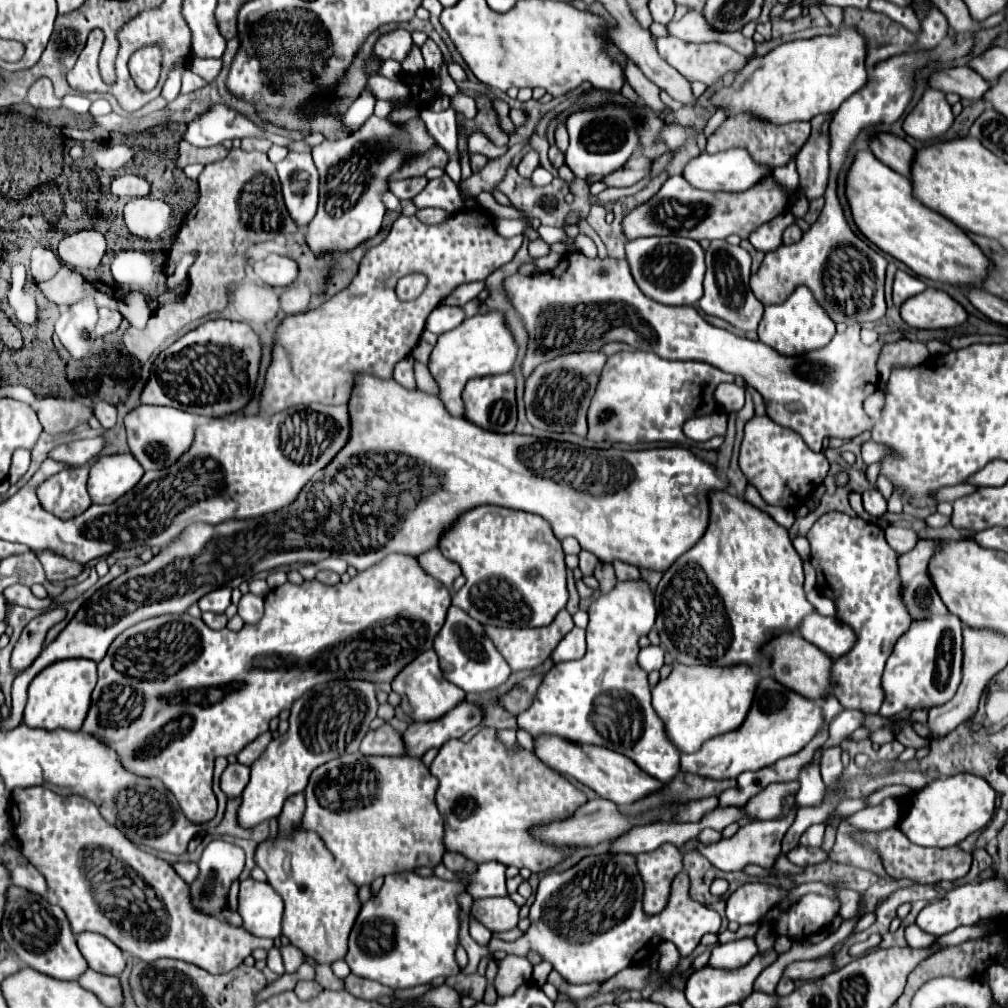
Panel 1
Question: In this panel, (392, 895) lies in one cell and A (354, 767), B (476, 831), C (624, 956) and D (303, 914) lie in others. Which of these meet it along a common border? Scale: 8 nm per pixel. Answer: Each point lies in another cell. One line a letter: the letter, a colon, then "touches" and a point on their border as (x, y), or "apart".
A: touches (399, 872)
B: apart
C: touches (459, 926)
D: touches (350, 931)

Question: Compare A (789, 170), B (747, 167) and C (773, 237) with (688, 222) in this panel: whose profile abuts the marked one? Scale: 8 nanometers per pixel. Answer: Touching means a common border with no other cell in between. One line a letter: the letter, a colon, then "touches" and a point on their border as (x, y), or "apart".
A: touches (778, 184)
B: touches (720, 190)
C: touches (766, 223)

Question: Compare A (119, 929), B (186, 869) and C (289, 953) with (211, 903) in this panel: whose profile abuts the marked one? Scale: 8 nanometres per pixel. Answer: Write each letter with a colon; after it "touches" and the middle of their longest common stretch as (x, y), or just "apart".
A: touches (199, 909)
B: touches (198, 874)
C: apart

